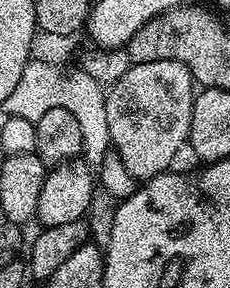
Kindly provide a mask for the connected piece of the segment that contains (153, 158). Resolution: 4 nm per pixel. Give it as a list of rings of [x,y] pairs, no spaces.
[[[140,62],[132,64],[122,78],[109,85],[106,92],[108,134],[112,150],[123,162],[128,174],[138,182],[145,182],[167,171],[181,148],[187,147],[192,126],[192,106],[196,95],[194,75],[184,62]]]

